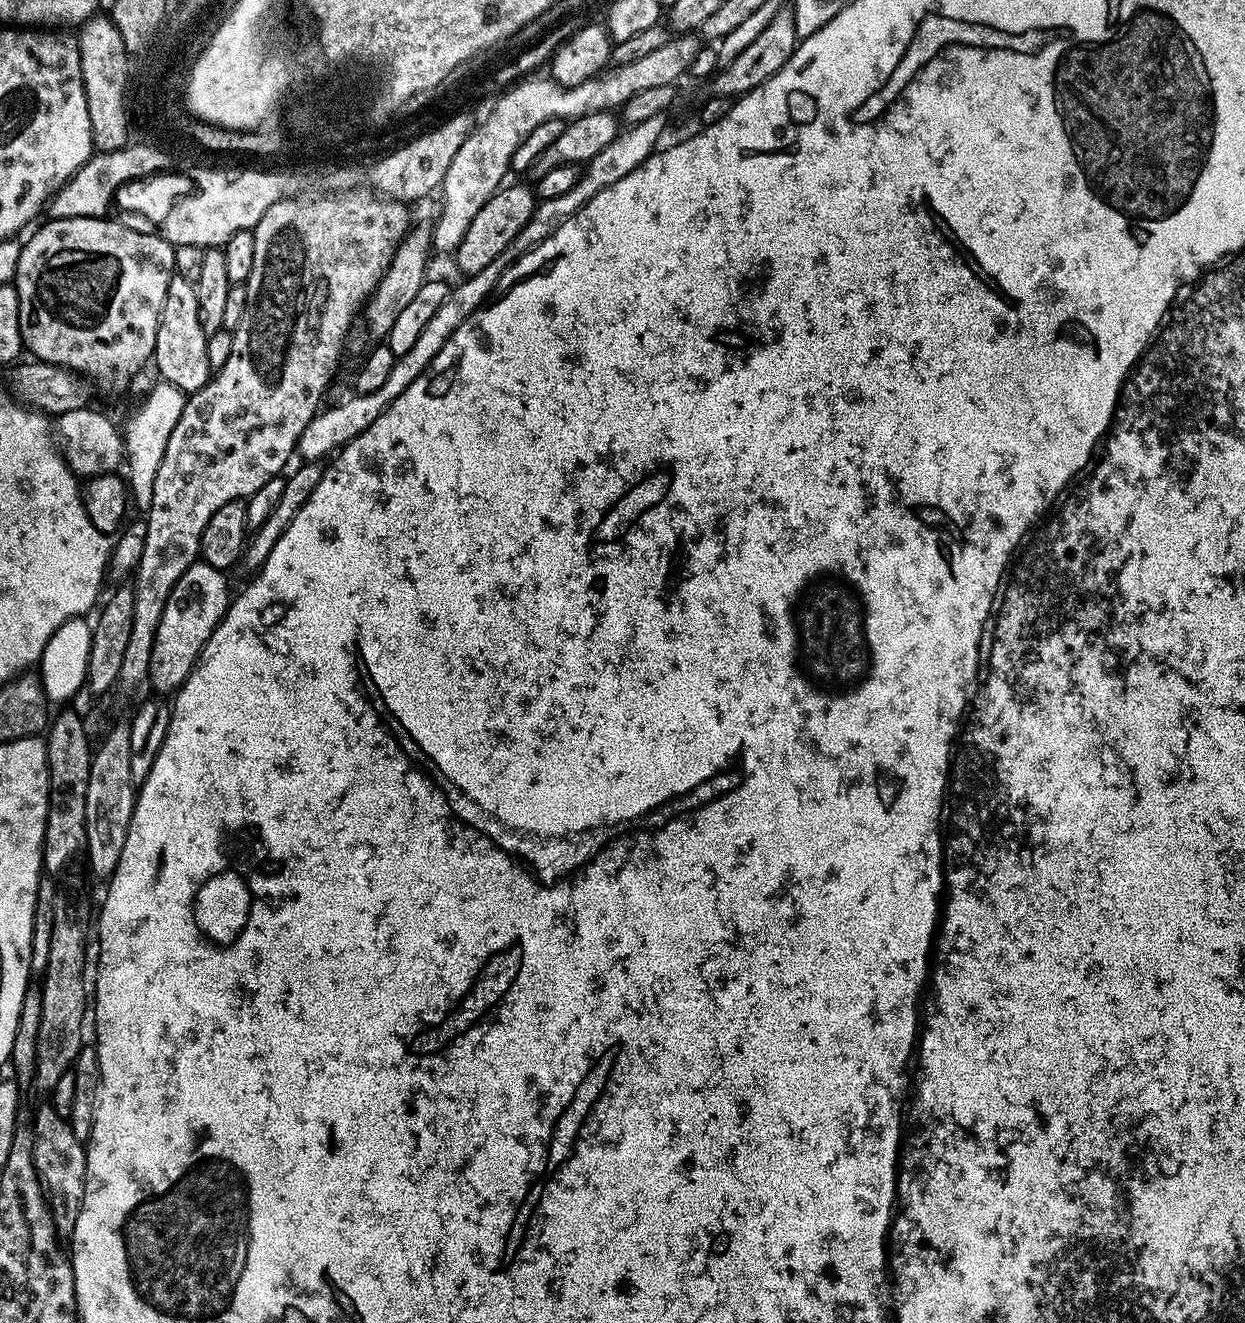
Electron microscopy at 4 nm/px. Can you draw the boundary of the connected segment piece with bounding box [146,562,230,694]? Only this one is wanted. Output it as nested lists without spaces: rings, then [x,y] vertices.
[[[197,562],[188,567],[182,578],[178,578],[166,602],[166,610],[162,610],[156,641],[152,643],[152,657],[146,680],[158,691],[175,693],[188,681],[192,669],[201,659],[205,644],[227,612],[230,603],[228,584],[224,581],[224,576],[221,569]]]

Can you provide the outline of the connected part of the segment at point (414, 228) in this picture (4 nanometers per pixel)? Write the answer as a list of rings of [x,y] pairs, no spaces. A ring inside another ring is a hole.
[[[426,196],[415,203],[415,220],[409,225],[409,229],[404,233],[403,239],[397,244],[391,262],[380,279],[377,280],[372,295],[365,303],[362,312],[362,318],[364,316],[366,326],[372,335],[387,337],[395,327],[402,310],[414,300],[418,290],[424,284],[428,274],[426,273],[426,264],[428,256],[433,249],[432,238],[438,215],[439,201],[437,199]]]

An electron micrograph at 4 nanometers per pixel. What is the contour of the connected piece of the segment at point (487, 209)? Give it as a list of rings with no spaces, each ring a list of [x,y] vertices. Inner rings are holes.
[[[507,184],[497,188],[491,198],[482,205],[478,214],[475,214],[470,222],[460,244],[455,248],[456,264],[461,268],[464,276],[473,276],[478,274],[478,270],[490,266],[490,262],[494,262],[494,258],[498,258],[498,254],[502,254],[502,250],[506,250],[506,246],[510,246],[516,232],[522,230],[522,226],[526,226],[526,222],[530,222],[530,218],[536,210],[538,197],[529,185],[527,188],[524,184]]]

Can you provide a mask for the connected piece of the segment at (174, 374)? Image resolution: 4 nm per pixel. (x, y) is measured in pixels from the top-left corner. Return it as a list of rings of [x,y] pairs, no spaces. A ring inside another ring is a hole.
[[[173,275],[166,290],[166,302],[162,302],[160,325],[156,335],[154,364],[160,371],[159,379],[172,383],[185,394],[202,390],[210,379],[210,367],[207,360],[208,335],[198,322],[198,294],[195,283],[181,276]]]

